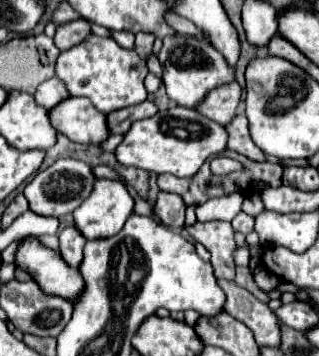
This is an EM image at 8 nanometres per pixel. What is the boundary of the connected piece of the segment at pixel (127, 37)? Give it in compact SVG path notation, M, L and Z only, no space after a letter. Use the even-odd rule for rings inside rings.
M111 31L112 38L123 48L134 47L135 35L129 31Z

